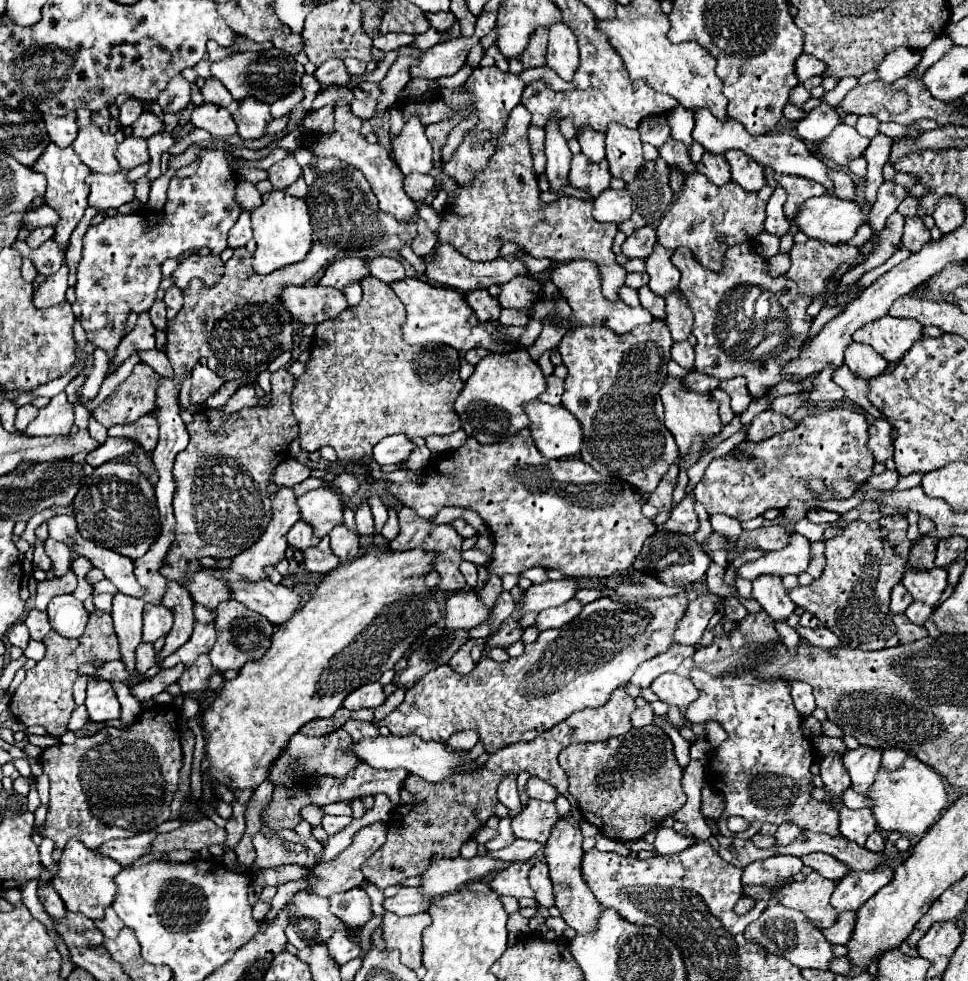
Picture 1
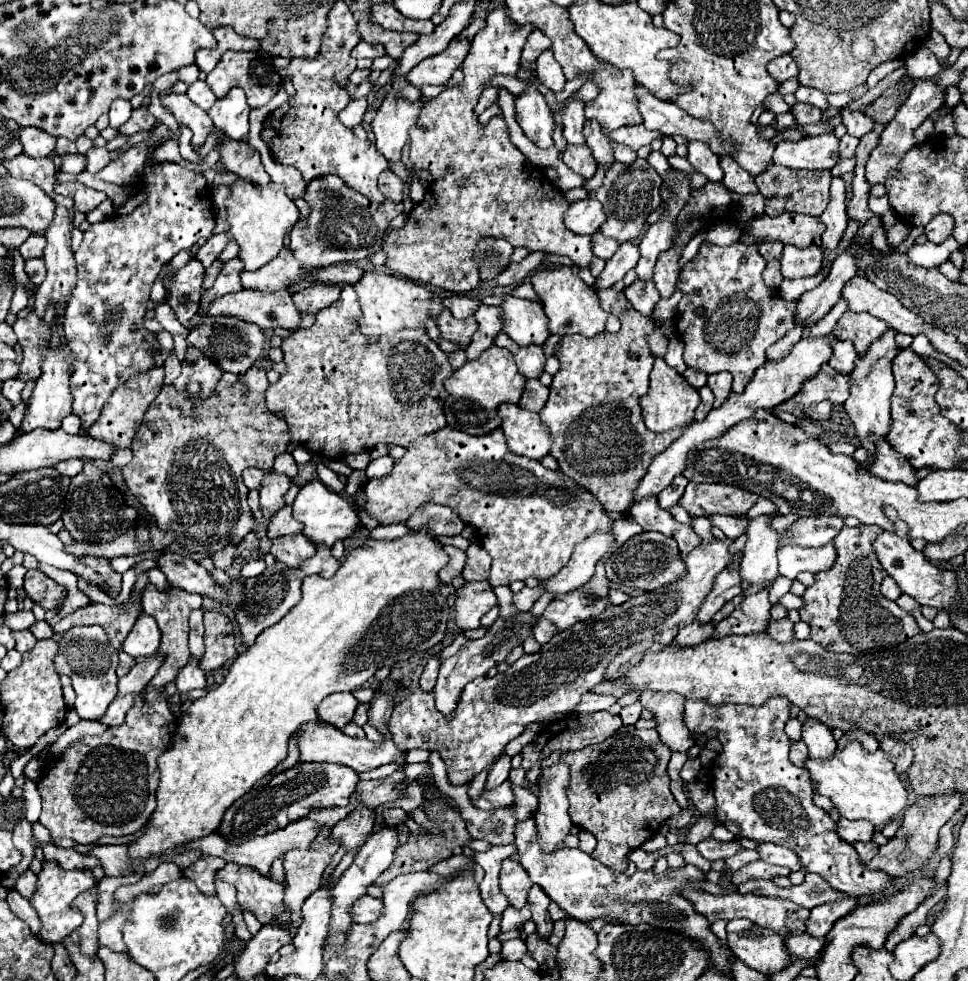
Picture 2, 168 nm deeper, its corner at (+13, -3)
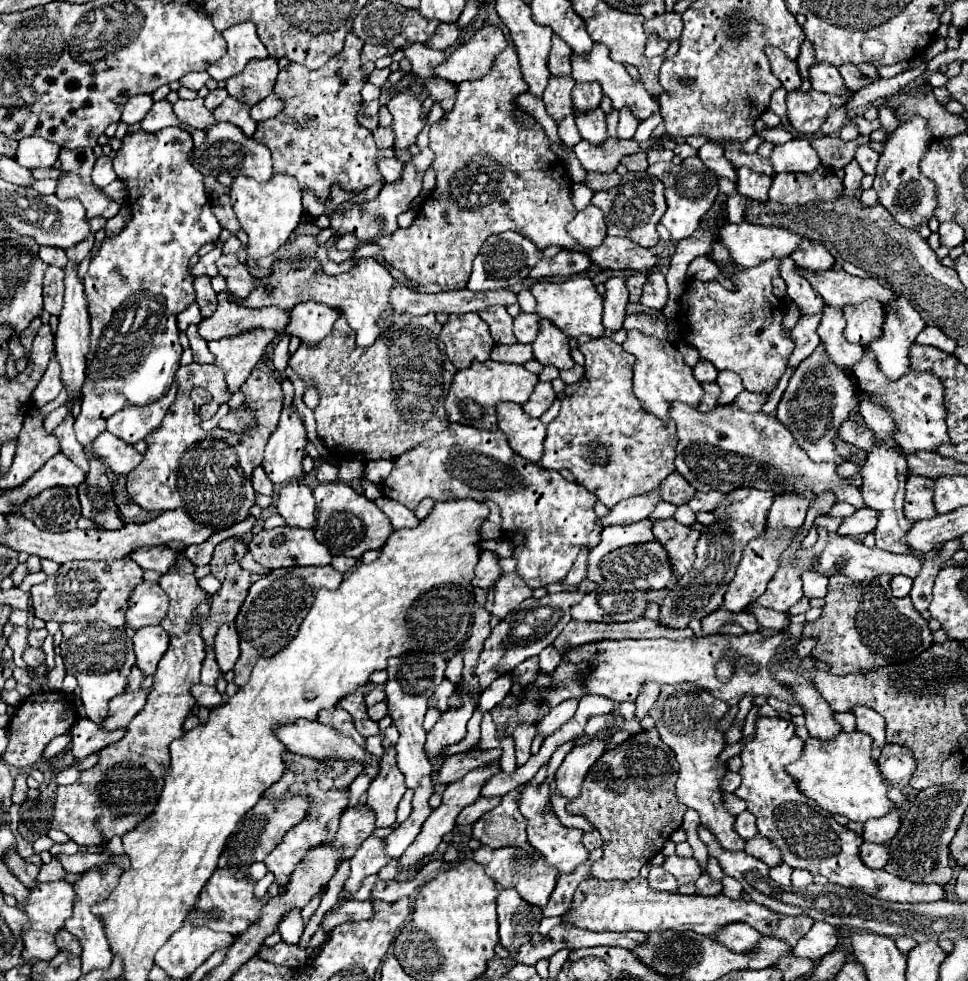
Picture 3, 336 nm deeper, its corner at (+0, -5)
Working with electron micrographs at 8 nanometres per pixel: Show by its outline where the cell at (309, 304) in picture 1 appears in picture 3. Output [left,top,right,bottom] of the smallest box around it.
[198,292,288,342]

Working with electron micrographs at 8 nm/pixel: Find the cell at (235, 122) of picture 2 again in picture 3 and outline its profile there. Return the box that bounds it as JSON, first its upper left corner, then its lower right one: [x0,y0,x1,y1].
[212,96,256,138]

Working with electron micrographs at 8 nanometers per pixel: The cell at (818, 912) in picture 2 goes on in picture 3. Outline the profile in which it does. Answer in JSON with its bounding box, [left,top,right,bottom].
[792,922,836,962]

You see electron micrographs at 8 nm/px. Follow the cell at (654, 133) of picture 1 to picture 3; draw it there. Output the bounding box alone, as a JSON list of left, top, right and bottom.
[574,138,638,174]

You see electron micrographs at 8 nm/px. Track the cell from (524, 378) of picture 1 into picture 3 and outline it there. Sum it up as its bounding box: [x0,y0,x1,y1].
[446,360,538,430]

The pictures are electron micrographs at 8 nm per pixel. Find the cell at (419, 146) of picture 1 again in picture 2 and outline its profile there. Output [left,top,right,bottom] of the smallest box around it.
[373,92,421,164]

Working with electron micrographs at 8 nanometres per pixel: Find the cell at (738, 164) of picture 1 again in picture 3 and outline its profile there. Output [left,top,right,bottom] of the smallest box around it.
[738,168,772,202]

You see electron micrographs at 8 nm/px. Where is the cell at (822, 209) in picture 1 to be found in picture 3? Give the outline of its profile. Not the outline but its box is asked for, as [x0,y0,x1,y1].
[718,222,806,268]

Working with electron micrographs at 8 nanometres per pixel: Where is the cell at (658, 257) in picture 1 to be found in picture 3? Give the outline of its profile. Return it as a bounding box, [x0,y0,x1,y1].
[646,158,718,242]

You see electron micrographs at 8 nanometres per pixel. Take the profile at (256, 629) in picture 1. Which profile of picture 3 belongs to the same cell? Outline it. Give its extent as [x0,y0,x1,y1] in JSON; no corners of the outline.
[214,622,240,672]

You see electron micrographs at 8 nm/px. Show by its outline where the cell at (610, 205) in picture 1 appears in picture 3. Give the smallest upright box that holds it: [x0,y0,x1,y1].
[566,206,606,252]

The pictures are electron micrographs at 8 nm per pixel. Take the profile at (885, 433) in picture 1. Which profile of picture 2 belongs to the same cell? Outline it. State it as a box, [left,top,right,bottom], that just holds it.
[869,438,917,486]

